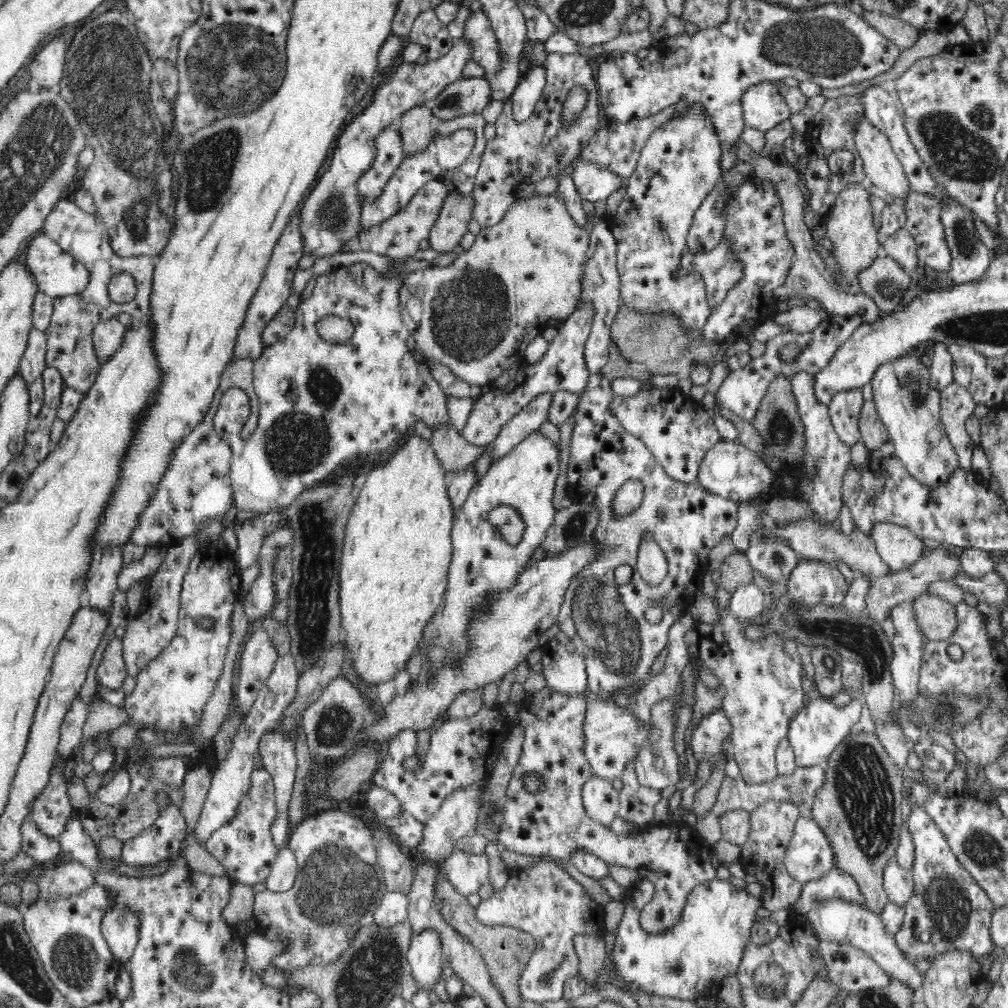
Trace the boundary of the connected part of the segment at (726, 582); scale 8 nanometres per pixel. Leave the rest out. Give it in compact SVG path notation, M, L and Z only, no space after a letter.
M737 551L724 559L718 565L721 574L721 584L724 591L732 595L739 587L747 586L752 582L754 568L742 551Z

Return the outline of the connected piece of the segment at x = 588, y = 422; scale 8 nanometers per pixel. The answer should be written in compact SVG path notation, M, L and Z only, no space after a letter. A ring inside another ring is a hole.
M601 372L591 373L577 404L578 415L570 440L567 471L567 478L570 480L567 492L574 498L574 502L586 504L586 507L593 507L599 512L599 521L591 534L591 540L597 544L597 556L571 578L570 588L563 596L557 618L560 630L574 645L574 654L579 656L585 665L588 679L586 693L591 692L595 700L607 700L611 695L623 694L622 691L627 687L634 688L636 696L652 678L649 674L650 666L658 658L660 651L668 645L668 635L674 632L672 624L686 612L690 613L690 607L700 595L702 578L711 567L710 550L718 546L724 536L732 534L738 520L737 503L709 494L697 482L677 482L666 474L650 450L636 435L626 431L616 419L616 415L610 409L616 395L611 385L612 382ZM628 480L640 481L644 485L644 498L632 514L617 516L611 510L611 502L616 491ZM646 531L654 535L654 541L660 545L668 561L668 574L659 585L646 583L637 569L638 547L641 536ZM620 564L628 564L633 570L632 580L626 586L619 586L614 579L614 570ZM650 604L662 607L662 620L657 625L646 622L644 618L644 611Z

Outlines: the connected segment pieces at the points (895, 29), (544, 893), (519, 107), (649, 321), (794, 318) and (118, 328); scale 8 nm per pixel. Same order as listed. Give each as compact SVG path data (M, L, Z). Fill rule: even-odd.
M864 10L862 14L863 19L871 27L896 44L901 52L912 46L919 38L920 32L917 28L900 18L888 16L879 10Z
M549 855L510 876L500 892L482 900L474 911L478 921L486 927L513 927L535 941L538 957L527 963L526 974L518 984L522 1000L532 1002L562 1000L564 983L579 974L574 942L584 935L600 938L606 935L603 906L592 901L584 887Z
M536 66L525 71L510 98L516 123L521 123L534 114L544 86L546 86L544 67Z
M624 304L619 306L611 327L611 339L624 360L627 360L628 363L644 364L644 367L656 376L669 374L680 376L680 384L677 389L686 396L689 396L690 388L694 385L694 382L690 382L690 374L695 361L701 365L703 361L711 361L719 352L719 343L704 344L700 342L700 335L701 332L691 333L687 328L683 328L683 324L675 314L641 314Z
M812 303L805 307L793 306L787 312L776 314L774 322L779 325L787 325L791 332L803 334L814 331L829 314L824 310L818 310Z
M118 318L99 323L91 336L93 341L94 356L102 365L106 360L110 360L110 356L121 348L125 342L126 327L119 322Z

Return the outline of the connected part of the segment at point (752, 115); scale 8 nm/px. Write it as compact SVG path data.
M764 81L752 85L746 90L745 94L742 94L741 102L746 126L764 133L789 118L792 114L787 100L782 96L782 92L778 91L778 84L772 83L772 81Z

